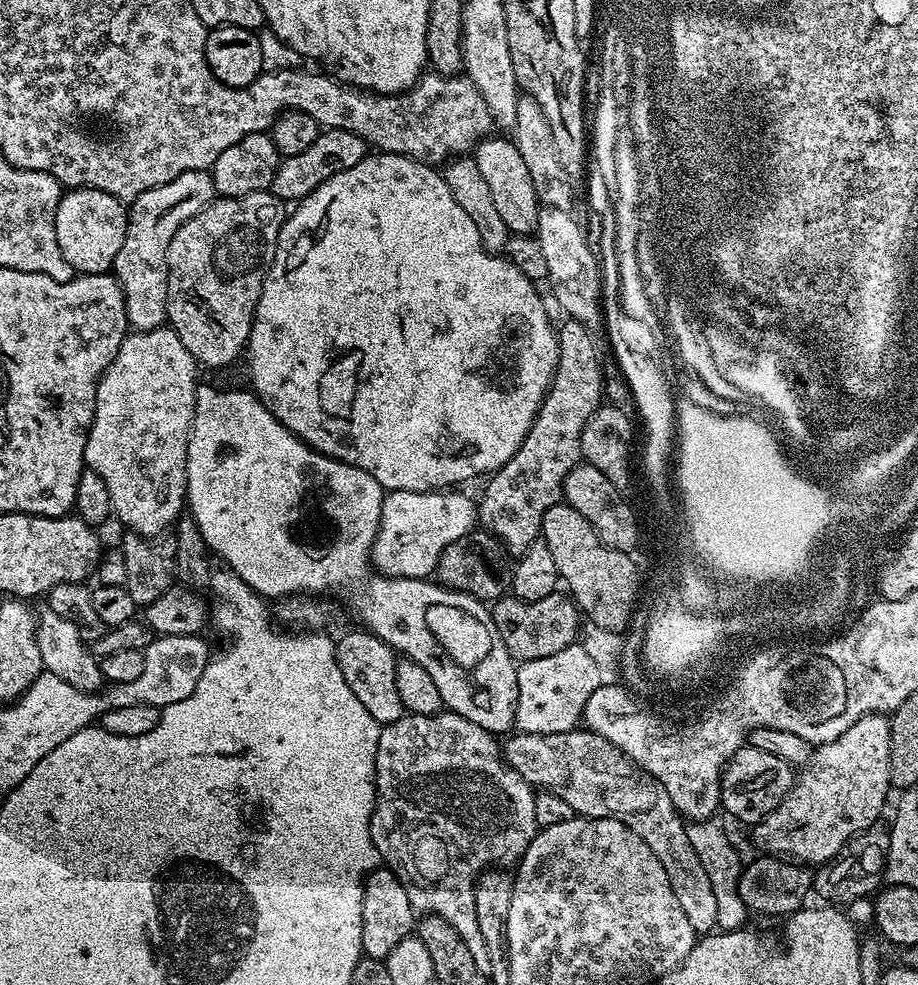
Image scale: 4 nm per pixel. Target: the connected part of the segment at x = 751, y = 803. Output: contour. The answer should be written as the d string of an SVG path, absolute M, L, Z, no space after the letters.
M742 746L730 757L720 775L720 808L747 826L755 826L784 801L793 783L793 765L782 762L782 758L766 750Z

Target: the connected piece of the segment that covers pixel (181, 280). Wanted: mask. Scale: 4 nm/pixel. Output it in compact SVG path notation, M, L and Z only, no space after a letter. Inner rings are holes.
M270 190L245 196L226 196L207 204L182 226L168 243L168 318L167 323L182 338L197 365L224 368L245 355L252 319L268 267L276 253L276 243L286 219L285 201Z

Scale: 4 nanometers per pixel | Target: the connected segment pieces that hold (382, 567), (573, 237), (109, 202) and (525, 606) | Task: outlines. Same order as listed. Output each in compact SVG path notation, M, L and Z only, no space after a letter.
M398 490L397 492L388 492L382 502L382 514L380 515L380 525L376 527L376 537L372 543L372 551L370 553L370 564L379 575L390 576L393 578L410 578L411 580L423 580L431 577L436 570L436 563L442 554L442 550L446 550L446 546L450 546L450 542L458 542L463 536L467 536L473 531L478 524L478 504L475 499L472 500L464 493L464 490L441 490L438 492L411 492L410 490Z
M541 207L536 237L542 246L551 286L557 304L569 319L578 320L591 332L603 327L603 275L595 249L590 248L571 211Z
M74 188L65 191L56 211L56 237L62 258L70 262L73 273L93 276L108 272L115 265L118 250L126 238L128 208L125 201L97 188Z
M560 590L537 600L518 600L508 594L495 601L490 611L494 627L498 630L498 638L506 642L506 650L517 662L549 657L550 654L556 654L577 643L576 631L580 628L580 622L582 623L582 613L575 601Z

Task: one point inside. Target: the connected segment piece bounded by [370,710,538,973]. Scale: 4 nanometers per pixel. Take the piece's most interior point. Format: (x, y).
(447, 805)

